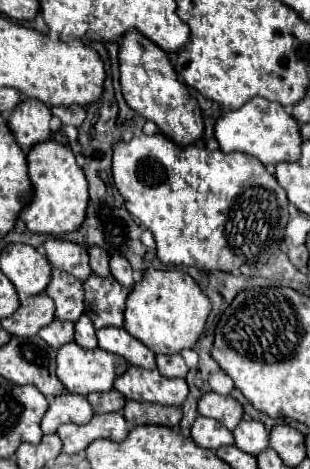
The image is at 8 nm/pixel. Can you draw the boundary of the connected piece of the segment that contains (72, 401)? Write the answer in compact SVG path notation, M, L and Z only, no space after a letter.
M62 393L50 401L50 407L42 419L42 431L44 433L56 433L60 425L66 423L88 423L92 419L94 411L86 397L74 397L72 393Z

